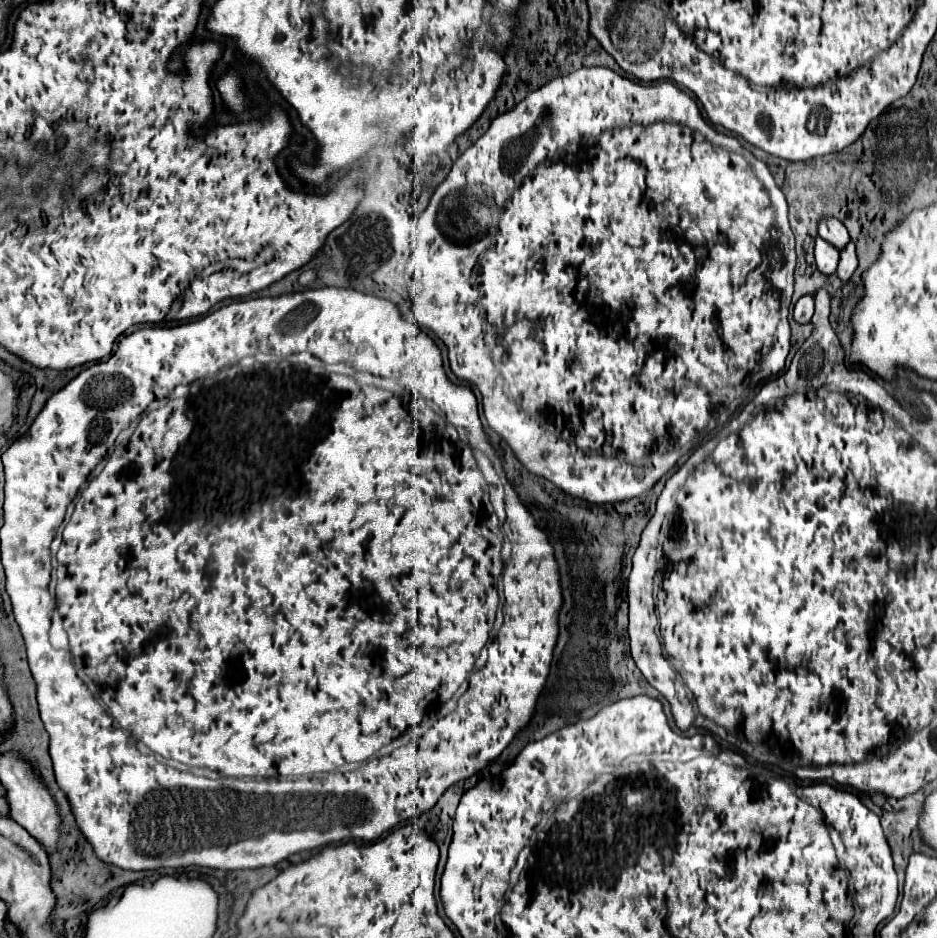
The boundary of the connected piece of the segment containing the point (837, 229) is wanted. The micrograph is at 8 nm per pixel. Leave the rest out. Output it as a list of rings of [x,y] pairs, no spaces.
[[[823,217],[819,221],[819,237],[825,239],[827,243],[835,245],[837,249],[843,249],[849,241],[849,233],[845,229],[845,225],[837,219],[837,217]]]

